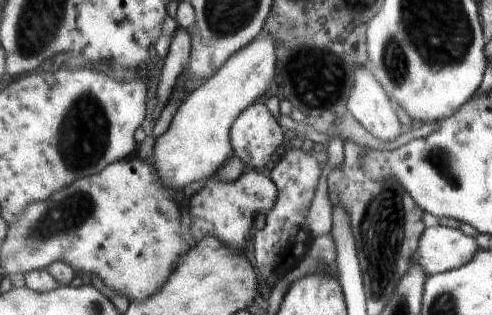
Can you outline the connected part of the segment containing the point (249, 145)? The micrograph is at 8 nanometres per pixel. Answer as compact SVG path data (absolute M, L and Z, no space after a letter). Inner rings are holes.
M261 102L243 110L229 132L233 155L251 171L270 166L271 156L283 142L281 126Z

